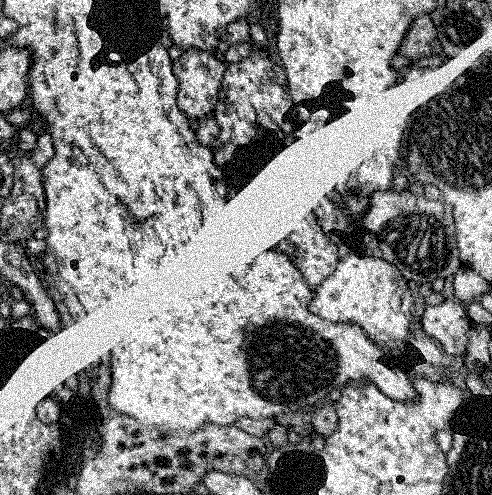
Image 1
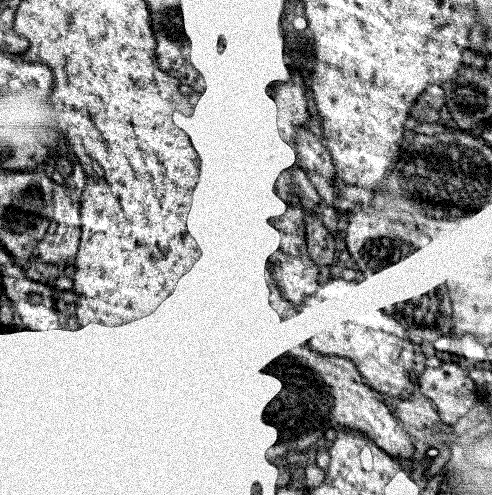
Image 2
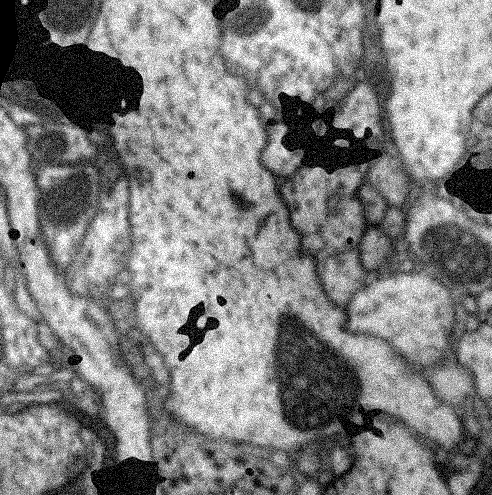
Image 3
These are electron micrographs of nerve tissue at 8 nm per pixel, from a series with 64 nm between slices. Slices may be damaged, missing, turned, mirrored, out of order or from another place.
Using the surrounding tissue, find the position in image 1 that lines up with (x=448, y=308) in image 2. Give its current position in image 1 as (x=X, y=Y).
(x=449, y=246)

